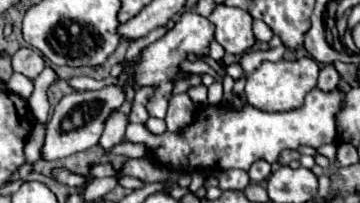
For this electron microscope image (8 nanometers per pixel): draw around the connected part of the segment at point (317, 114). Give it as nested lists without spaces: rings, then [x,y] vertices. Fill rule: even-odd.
[[[314,87],[308,95],[302,107],[292,109],[292,111],[280,111],[280,113],[268,113],[268,111],[260,111],[252,105],[246,105],[242,111],[230,111],[226,107],[204,107],[196,121],[192,125],[188,125],[184,131],[180,133],[170,133],[166,131],[164,135],[152,135],[144,125],[140,123],[130,123],[128,125],[128,139],[136,139],[136,143],[146,143],[152,149],[152,155],[166,165],[168,169],[174,171],[202,171],[202,169],[244,169],[248,171],[250,165],[258,159],[264,159],[268,163],[276,163],[280,153],[284,149],[298,149],[300,145],[310,145],[314,149],[318,149],[320,145],[326,143],[338,143],[338,113],[344,109],[344,93],[340,89],[334,91],[322,91],[318,87]]]

